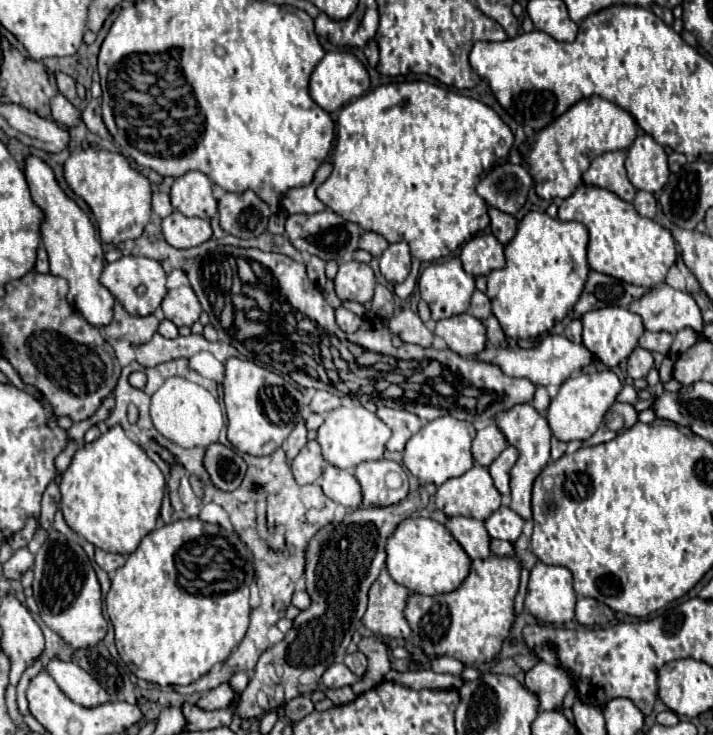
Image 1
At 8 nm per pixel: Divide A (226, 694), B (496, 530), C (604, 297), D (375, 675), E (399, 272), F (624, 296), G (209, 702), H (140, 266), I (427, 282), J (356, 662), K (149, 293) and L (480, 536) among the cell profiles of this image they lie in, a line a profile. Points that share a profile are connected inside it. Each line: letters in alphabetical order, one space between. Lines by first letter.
A G
B
C F
D
E
H K
I
J
L

